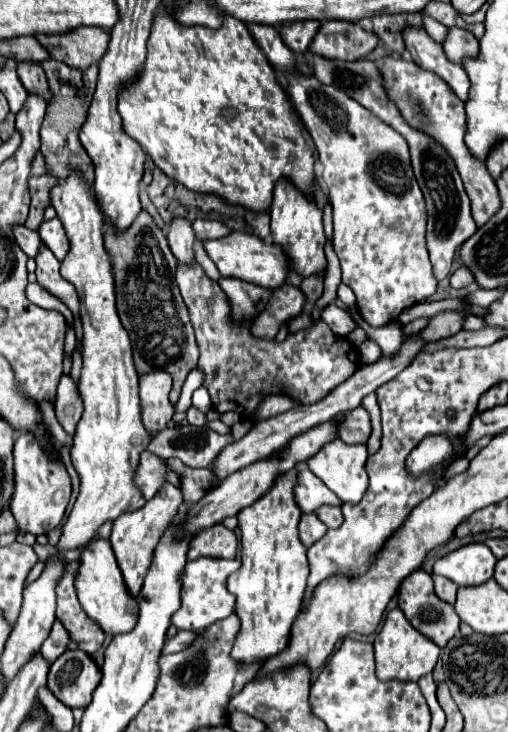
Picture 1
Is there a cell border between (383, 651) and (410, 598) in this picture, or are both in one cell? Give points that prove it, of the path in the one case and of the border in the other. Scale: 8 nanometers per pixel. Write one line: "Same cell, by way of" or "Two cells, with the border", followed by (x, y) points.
Two cells, with the border (398, 607), (404, 612), (410, 624), (418, 632), (427, 636), (441, 648)

